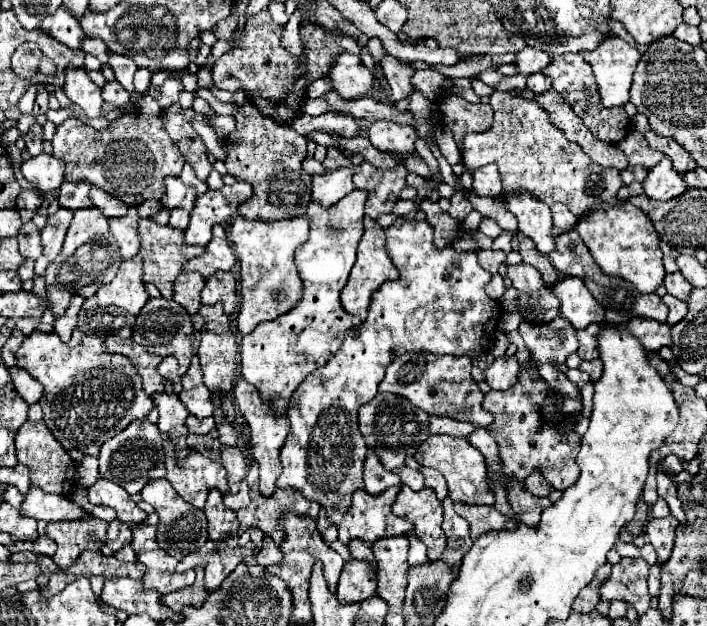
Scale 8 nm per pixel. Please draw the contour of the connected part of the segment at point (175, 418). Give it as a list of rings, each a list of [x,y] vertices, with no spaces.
[[[162,392],[162,394],[154,394],[152,398],[160,412],[158,418],[160,432],[168,434],[172,442],[178,442],[182,436],[188,436],[188,428],[186,428],[188,410],[184,410],[184,404],[180,402],[178,394]]]

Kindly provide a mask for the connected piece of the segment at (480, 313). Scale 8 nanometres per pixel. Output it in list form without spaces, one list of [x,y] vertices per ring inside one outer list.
[[[396,218],[396,222],[384,228],[386,234],[386,252],[392,264],[398,268],[400,278],[384,282],[376,294],[372,294],[372,302],[368,308],[368,318],[348,330],[344,344],[330,358],[328,366],[312,372],[292,394],[288,406],[290,434],[282,446],[282,474],[276,480],[278,488],[294,488],[306,500],[318,502],[328,516],[332,526],[338,526],[342,516],[352,506],[352,494],[356,490],[364,490],[362,466],[366,458],[366,442],[358,430],[358,408],[368,404],[378,394],[378,384],[384,378],[384,372],[390,362],[406,352],[430,352],[430,354],[450,354],[450,356],[480,356],[488,350],[490,338],[496,332],[496,324],[500,318],[500,306],[496,300],[488,298],[484,286],[490,282],[490,272],[486,272],[476,258],[476,252],[456,252],[452,248],[438,250],[432,244],[432,226],[422,220],[404,220]]]

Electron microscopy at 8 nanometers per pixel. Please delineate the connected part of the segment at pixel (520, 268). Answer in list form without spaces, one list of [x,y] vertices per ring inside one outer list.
[[[520,262],[516,266],[506,264],[506,274],[508,274],[514,287],[525,293],[533,293],[545,286],[540,272],[534,266],[524,264],[524,262]]]

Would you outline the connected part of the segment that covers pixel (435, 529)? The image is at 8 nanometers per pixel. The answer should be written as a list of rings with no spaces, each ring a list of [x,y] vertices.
[[[402,486],[394,510],[396,516],[414,522],[416,536],[428,548],[428,558],[438,560],[446,548],[446,536],[442,532],[442,504],[432,494],[432,488],[412,492],[412,488]]]

